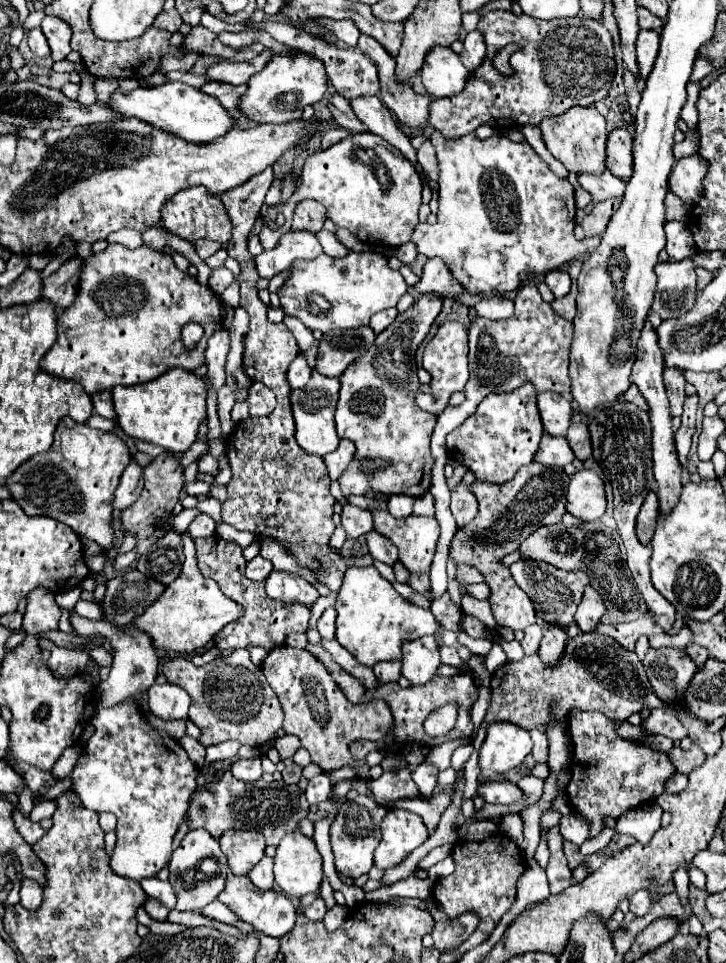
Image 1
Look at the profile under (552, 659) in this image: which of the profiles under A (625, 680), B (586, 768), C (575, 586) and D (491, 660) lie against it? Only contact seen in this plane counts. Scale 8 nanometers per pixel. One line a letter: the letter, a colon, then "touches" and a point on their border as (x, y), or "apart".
A: touches (557, 662)
B: apart
C: touches (556, 623)
D: apart

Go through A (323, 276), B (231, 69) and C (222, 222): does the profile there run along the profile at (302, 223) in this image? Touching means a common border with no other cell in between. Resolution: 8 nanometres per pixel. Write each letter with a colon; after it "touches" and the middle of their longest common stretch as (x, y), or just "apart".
A: apart
B: apart
C: apart

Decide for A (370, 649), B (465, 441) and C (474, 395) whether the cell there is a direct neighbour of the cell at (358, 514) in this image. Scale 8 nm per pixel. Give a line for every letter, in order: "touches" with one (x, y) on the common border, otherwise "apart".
A: apart
B: apart
C: apart

